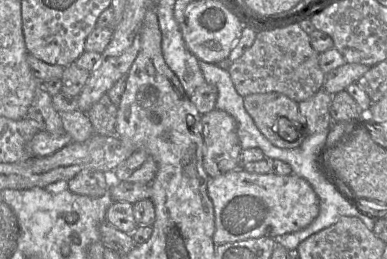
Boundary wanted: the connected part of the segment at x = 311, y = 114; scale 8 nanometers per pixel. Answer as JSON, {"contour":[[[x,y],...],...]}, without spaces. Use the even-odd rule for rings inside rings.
{"contour":[[[321,89],[311,98],[298,103],[299,111],[305,118],[308,135],[321,134],[332,126],[330,115],[332,96]]]}

